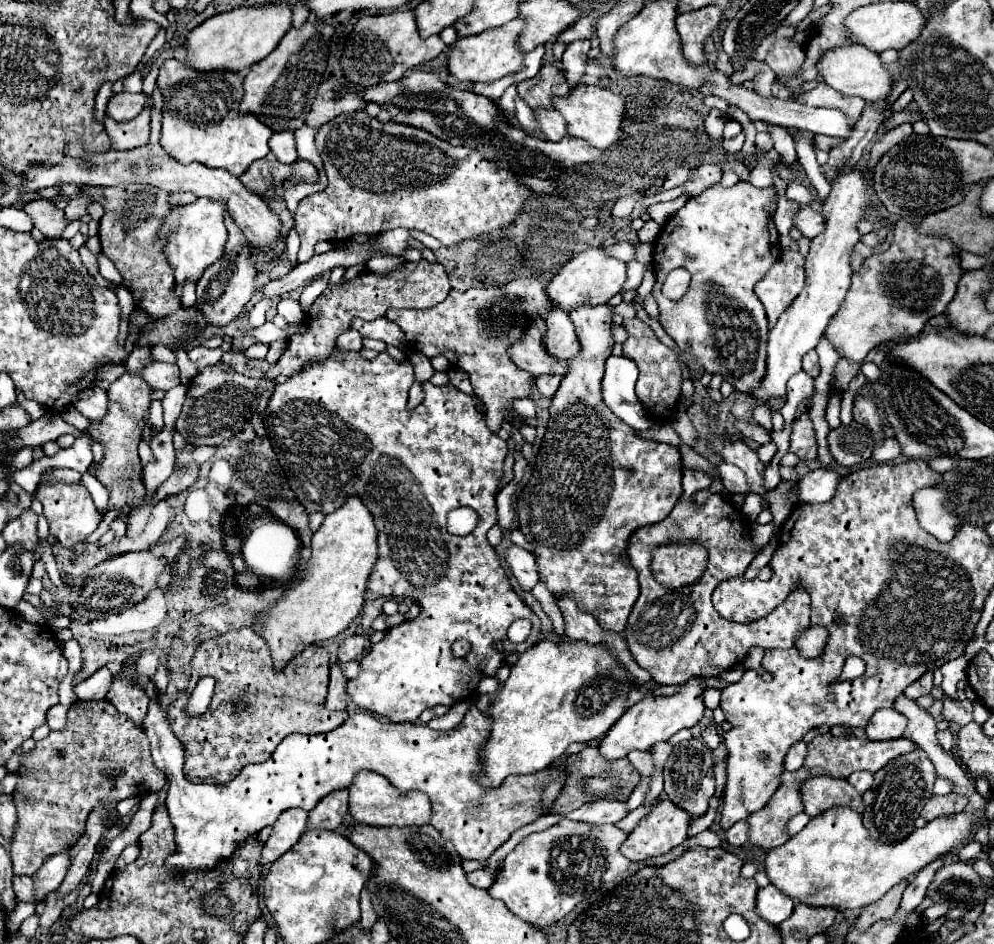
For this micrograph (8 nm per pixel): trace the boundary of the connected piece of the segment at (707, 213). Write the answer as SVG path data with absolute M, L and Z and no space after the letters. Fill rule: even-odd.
M744 181L736 183L734 187L714 185L702 195L690 197L688 203L662 225L660 235L654 243L656 285L652 289L652 297L660 307L660 325L676 341L676 345L682 351L690 351L708 373L720 373L742 393L758 387L766 373L768 323L764 307L754 293L754 285L770 271L776 259L780 259L778 231L772 221L772 211L768 211L768 205L776 203L778 189L774 185L764 189L758 189ZM678 267L684 267L692 275L692 281L682 299L670 301L662 295L660 287L668 273Z

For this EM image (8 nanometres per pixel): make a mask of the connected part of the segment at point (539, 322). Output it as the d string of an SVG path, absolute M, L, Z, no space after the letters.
M536 317L528 327L528 333L524 335L524 339L508 349L508 355L520 369L532 373L534 377L566 375L568 365L556 359L554 355L548 355L548 349L544 347L544 331L546 331L544 319Z

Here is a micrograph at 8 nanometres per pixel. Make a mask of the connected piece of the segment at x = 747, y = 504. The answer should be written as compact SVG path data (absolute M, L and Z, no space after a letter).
M748 493L748 495L746 495L744 505L742 506L742 511L747 521L756 521L755 519L762 510L762 502L763 498L754 493Z

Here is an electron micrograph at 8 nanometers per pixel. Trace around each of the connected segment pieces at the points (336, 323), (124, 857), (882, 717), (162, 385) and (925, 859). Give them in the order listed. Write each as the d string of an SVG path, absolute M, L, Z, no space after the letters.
M424 259L418 263L406 263L404 269L384 275L384 277L364 271L364 273L360 273L360 277L356 277L352 281L344 281L344 283L348 285L346 291L342 291L334 285L330 297L320 295L316 299L312 311L304 319L308 329L302 335L288 339L286 353L280 357L280 361L274 367L268 369L266 379L274 379L280 375L292 377L292 375L300 373L300 369L304 369L316 361L328 359L328 355L332 353L332 349L336 345L336 339L344 331L348 331L350 321L354 317L360 317L364 321L374 321L378 317L382 317L390 307L428 309L428 307L438 305L450 293L450 281L448 281L444 267L440 263L428 263Z
M130 843L130 845L128 845L124 851L122 851L122 855L120 855L120 861L116 861L116 869L124 867L126 863L132 863L132 861L136 861L136 857L140 855L138 851L140 851L138 843Z
M892 709L876 711L876 715L872 715L870 723L866 725L866 735L868 739L876 739L876 741L898 739L904 735L906 723L908 719L904 719L904 715L900 715L898 711Z
M154 361L154 363L150 363L150 365L142 371L142 375L144 375L144 379L148 381L148 385L154 387L154 389L164 389L164 391L168 391L168 389L172 389L172 387L176 387L176 385L180 383L180 379L178 379L178 375L180 375L178 365L172 365L172 363Z
M832 807L810 823L788 843L770 849L764 859L764 871L774 887L800 903L814 907L842 907L860 909L890 891L900 881L916 875L926 865L944 857L964 845L972 835L972 823L978 821L976 813L962 811L948 817L936 817L922 829L916 829L898 845L884 845L870 839L862 817L850 807Z

